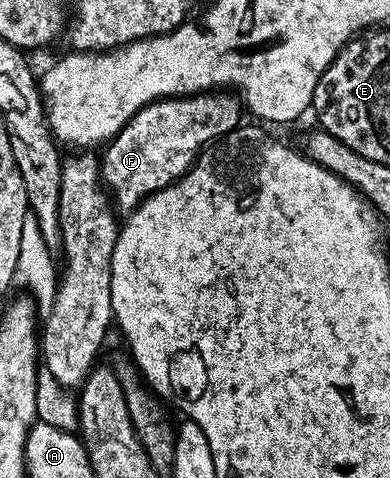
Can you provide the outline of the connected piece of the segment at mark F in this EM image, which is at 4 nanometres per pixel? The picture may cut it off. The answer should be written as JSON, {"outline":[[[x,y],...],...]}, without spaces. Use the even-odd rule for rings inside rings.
{"outline":[[[230,90],[196,92],[193,96],[168,96],[165,100],[154,100],[144,105],[114,135],[113,140],[105,145],[106,154],[102,154],[100,158],[102,183],[112,197],[115,209],[119,213],[129,214],[153,192],[159,192],[169,184],[175,184],[193,166],[203,148],[213,144],[221,136],[233,132],[243,123],[242,112],[244,116],[243,101]]]}

